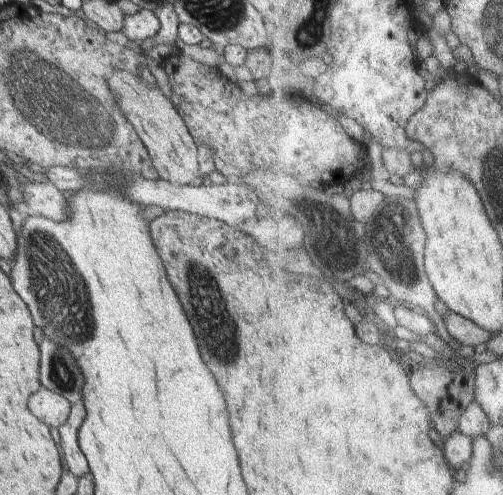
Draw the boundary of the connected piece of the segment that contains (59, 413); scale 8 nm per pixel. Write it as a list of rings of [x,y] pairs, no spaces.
[[[39,389],[29,397],[29,409],[45,425],[59,428],[69,418],[71,403],[55,391]]]

